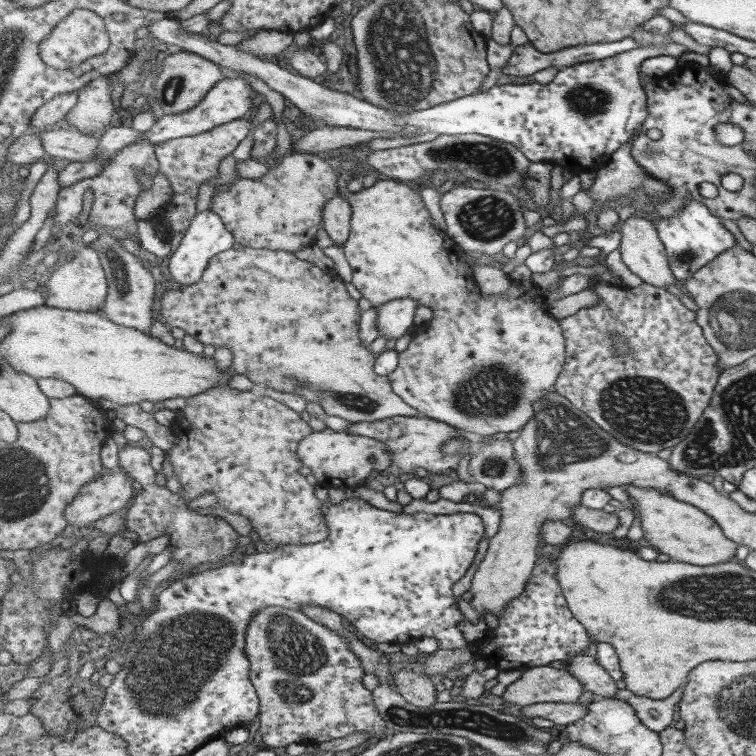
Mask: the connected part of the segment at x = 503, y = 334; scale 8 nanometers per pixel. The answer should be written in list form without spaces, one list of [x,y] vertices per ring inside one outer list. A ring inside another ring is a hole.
[[[391,178],[382,181],[379,180],[370,187],[363,188],[356,193],[348,192],[346,196],[354,210],[351,237],[348,243],[343,246],[345,258],[353,270],[351,283],[362,294],[362,297],[371,302],[374,307],[381,306],[386,302],[391,302],[396,299],[413,298],[413,300],[419,301],[421,305],[432,308],[434,312],[433,326],[429,326],[423,334],[413,337],[407,349],[403,353],[400,353],[398,369],[388,376],[392,381],[394,391],[405,402],[408,402],[417,408],[417,410],[423,412],[425,417],[445,422],[451,426],[455,426],[457,429],[463,429],[464,431],[469,431],[477,435],[493,437],[493,434],[497,434],[497,432],[507,433],[523,429],[531,420],[531,416],[536,414],[536,409],[534,408],[536,402],[539,399],[544,399],[544,396],[549,391],[556,391],[557,378],[559,378],[559,374],[564,370],[564,364],[567,362],[567,354],[565,354],[568,351],[567,340],[565,340],[564,329],[560,325],[560,321],[547,311],[550,304],[547,305],[540,302],[540,305],[537,305],[535,303],[537,298],[543,300],[543,292],[545,290],[538,290],[529,281],[519,286],[512,284],[511,289],[507,293],[499,295],[499,297],[485,297],[485,293],[481,292],[480,286],[477,286],[474,280],[471,264],[464,264],[463,258],[465,251],[454,245],[453,241],[445,233],[435,229],[435,226],[433,226],[433,216],[431,216],[429,208],[425,206],[425,202],[423,202],[419,191],[417,192],[402,181]],[[443,358],[447,360],[447,364],[441,364],[441,366],[447,366],[447,368],[443,368],[447,372],[445,372],[445,376],[437,376],[437,370],[441,370],[439,368],[439,360],[443,360]]]

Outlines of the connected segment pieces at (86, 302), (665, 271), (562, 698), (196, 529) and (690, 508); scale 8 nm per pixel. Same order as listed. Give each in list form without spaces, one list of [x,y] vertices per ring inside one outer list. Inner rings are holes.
[[[88,246],[77,254],[75,259],[60,263],[56,271],[50,272],[50,279],[46,284],[46,304],[49,307],[71,309],[77,311],[93,311],[102,307],[107,301],[109,284],[106,270],[100,263],[100,258],[93,248]]]
[[[628,217],[620,227],[620,233],[621,242],[619,242],[618,250],[621,261],[633,275],[637,276],[642,283],[651,284],[661,290],[665,290],[667,285],[682,289],[681,284],[671,275],[671,270],[667,266],[665,250],[658,240],[653,222],[645,220],[643,217]]]
[[[547,665],[523,670],[521,677],[507,686],[505,690],[504,701],[523,708],[538,703],[577,703],[585,688],[579,677],[571,672]]]
[[[127,443],[127,447],[119,449],[119,467],[122,467],[142,485],[142,492],[125,511],[125,528],[136,532],[140,543],[168,534],[170,544],[176,546],[171,553],[170,560],[180,562],[180,567],[170,577],[170,581],[166,581],[166,586],[193,574],[201,564],[221,564],[227,556],[235,552],[235,544],[239,544],[240,535],[235,532],[235,528],[227,520],[221,517],[215,518],[214,515],[199,514],[191,510],[189,504],[186,504],[187,500],[182,491],[178,490],[173,493],[169,492],[165,486],[157,485],[156,471],[151,466],[151,454],[147,449]]]
[[[628,486],[625,492],[633,505],[632,513],[638,518],[643,532],[642,542],[658,553],[667,554],[670,560],[704,567],[713,563],[735,560],[735,544],[723,536],[719,525],[692,504],[675,500],[667,494],[659,494],[655,488]]]

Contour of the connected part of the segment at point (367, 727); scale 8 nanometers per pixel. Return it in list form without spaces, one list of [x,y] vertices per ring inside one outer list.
[[[268,606],[258,612],[249,625],[245,652],[252,664],[250,676],[260,697],[260,732],[269,748],[289,746],[293,742],[320,743],[345,738],[357,732],[371,733],[376,739],[385,738],[389,729],[374,702],[374,692],[363,684],[364,665],[350,648],[346,636],[328,625],[321,624],[303,610],[284,606]]]

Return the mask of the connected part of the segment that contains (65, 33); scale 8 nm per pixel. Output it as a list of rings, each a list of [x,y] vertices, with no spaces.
[[[77,9],[56,26],[49,39],[41,43],[41,56],[49,66],[62,71],[77,68],[87,59],[105,54],[112,43],[106,22],[99,14],[89,9]]]

